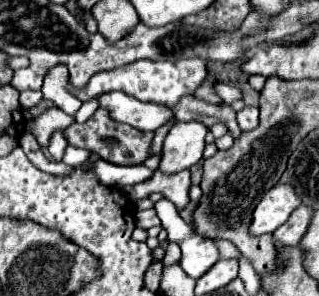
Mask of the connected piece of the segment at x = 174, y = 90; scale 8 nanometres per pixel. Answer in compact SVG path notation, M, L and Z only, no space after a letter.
M198 57L186 59L186 61L158 61L158 63L156 61L136 61L136 63L124 65L124 67L112 69L112 71L102 71L102 73L92 75L84 89L74 89L72 83L68 81L68 91L84 103L102 93L120 89L140 101L152 101L152 103L172 107L180 97L192 95L204 77L206 77L206 63Z

